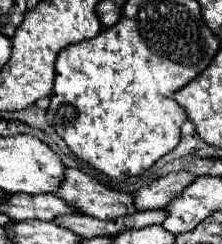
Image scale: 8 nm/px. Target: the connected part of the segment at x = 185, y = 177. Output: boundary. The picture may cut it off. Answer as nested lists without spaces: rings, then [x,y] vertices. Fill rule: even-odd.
[[[169,173],[167,177],[161,177],[153,181],[151,185],[139,189],[133,195],[133,203],[137,211],[147,211],[147,209],[163,209],[179,189],[185,189],[187,183],[191,183],[195,177],[189,173]]]

